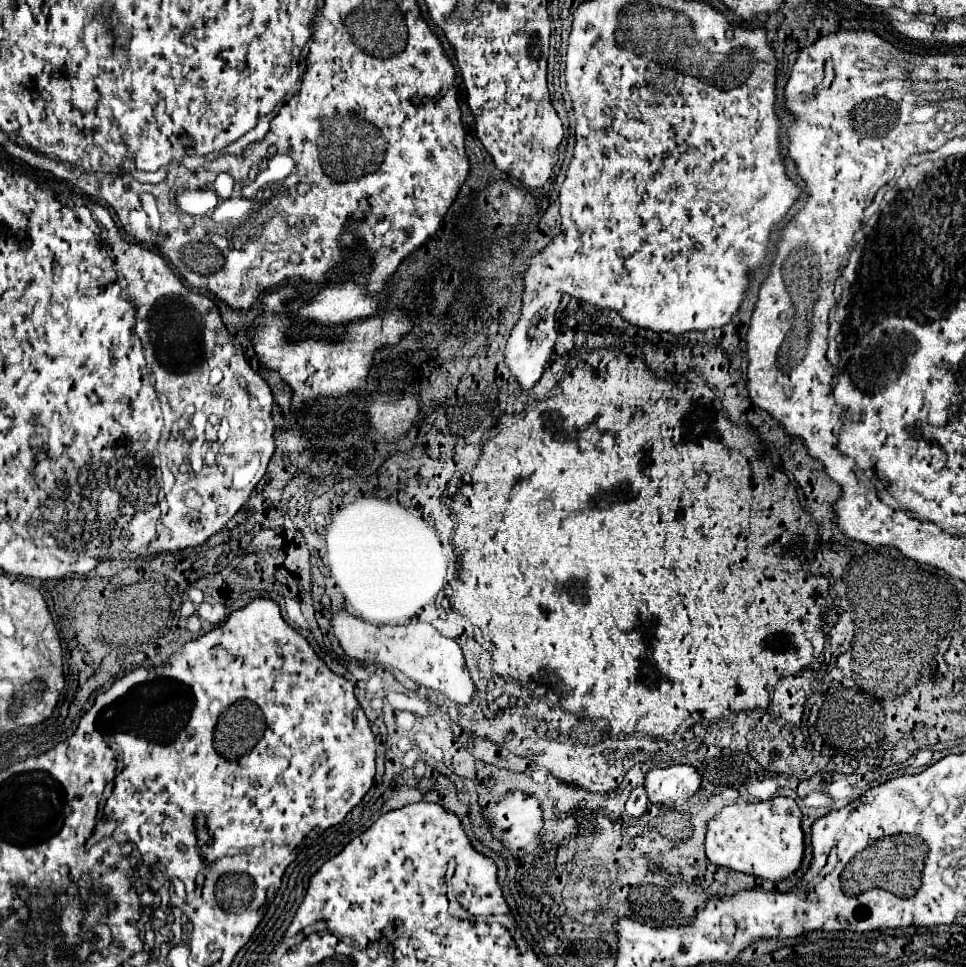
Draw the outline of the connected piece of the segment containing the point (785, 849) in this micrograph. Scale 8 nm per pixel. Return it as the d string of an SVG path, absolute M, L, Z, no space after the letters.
M773 797L769 801L725 805L707 823L705 855L711 863L769 881L779 881L797 871L803 859L801 811L789 797Z

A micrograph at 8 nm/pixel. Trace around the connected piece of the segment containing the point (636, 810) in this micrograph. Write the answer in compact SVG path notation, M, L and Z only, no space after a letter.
M635 787L631 793L629 793L629 799L625 803L625 809L631 817L641 817L647 809L647 793L643 791L643 787Z

